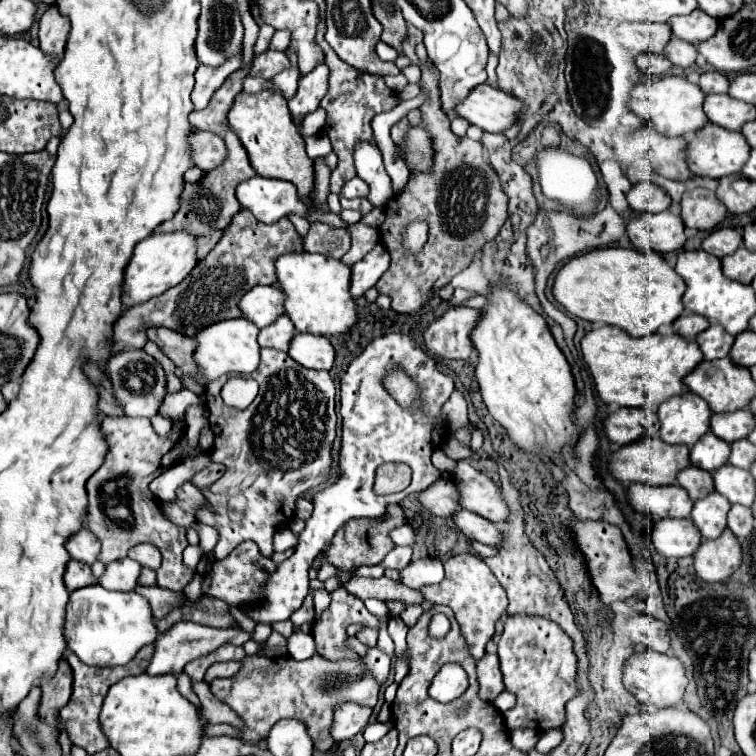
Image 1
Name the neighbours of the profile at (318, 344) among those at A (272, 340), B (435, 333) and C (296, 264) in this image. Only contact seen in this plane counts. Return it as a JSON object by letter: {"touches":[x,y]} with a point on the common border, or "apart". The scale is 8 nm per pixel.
{"A":{"touches":[290,341]},"B":"apart","C":{"touches":[313,333]}}

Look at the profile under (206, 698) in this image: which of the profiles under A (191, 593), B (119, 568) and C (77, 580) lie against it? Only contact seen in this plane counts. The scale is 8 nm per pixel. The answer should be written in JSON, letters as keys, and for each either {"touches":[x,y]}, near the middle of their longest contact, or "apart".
{"A":"apart","B":"apart","C":"apart"}

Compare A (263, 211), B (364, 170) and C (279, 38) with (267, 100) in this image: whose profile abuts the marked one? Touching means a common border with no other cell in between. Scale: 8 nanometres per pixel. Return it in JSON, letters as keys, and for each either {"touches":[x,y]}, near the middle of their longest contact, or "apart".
{"A":{"touches":[302,199]},"B":"apart","C":"apart"}

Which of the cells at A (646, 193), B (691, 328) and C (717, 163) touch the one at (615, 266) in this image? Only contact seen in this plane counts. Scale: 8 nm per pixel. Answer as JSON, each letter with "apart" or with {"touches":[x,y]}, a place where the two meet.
{"A":"apart","B":{"touches":[676,319]},"C":"apart"}

